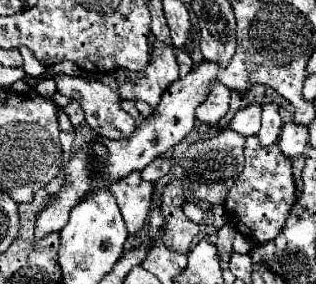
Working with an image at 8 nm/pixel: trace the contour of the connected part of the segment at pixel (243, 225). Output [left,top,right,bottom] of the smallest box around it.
[225,137,297,245]

